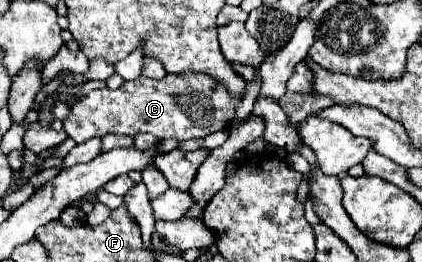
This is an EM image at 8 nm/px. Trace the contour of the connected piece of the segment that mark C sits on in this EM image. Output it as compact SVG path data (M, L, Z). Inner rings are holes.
M203 72L167 74L161 80L139 76L137 80L125 82L121 88L99 88L91 90L83 100L75 102L69 116L63 122L63 130L77 142L83 144L91 138L105 134L135 136L149 132L161 140L187 140L205 138L217 130L227 130L235 118L239 98L231 98L225 84Z

